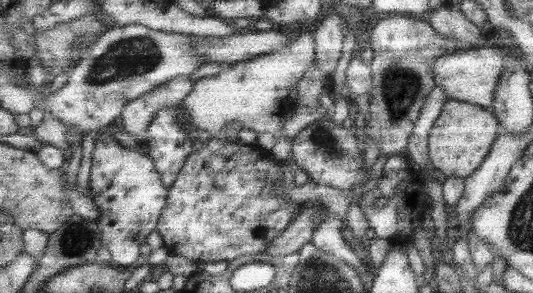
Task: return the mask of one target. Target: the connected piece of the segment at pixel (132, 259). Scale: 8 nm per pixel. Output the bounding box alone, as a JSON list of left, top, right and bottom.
[91,133,169,269]

